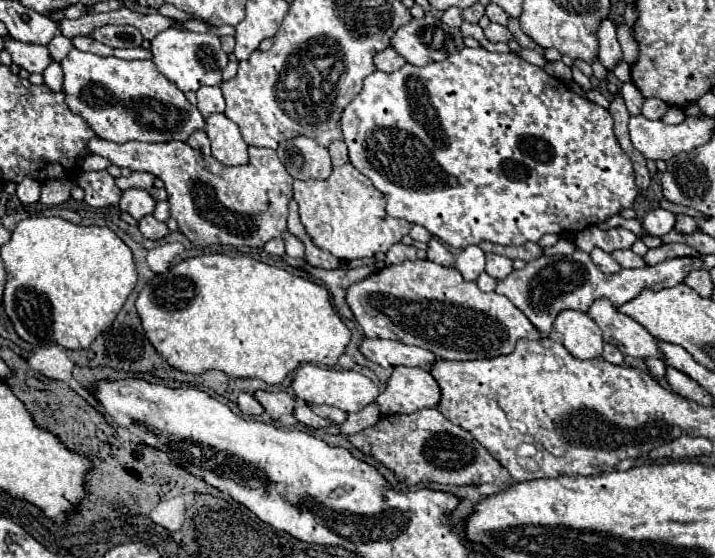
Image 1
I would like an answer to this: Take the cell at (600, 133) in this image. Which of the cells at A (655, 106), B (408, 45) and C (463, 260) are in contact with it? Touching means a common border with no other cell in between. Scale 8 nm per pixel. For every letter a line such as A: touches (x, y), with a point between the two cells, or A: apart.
A: apart
B: touches (434, 61)
C: touches (469, 245)

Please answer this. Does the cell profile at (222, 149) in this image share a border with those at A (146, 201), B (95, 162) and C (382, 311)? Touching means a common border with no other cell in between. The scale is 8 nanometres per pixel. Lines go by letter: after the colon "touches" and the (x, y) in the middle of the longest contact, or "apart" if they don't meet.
A: apart
B: apart
C: apart

